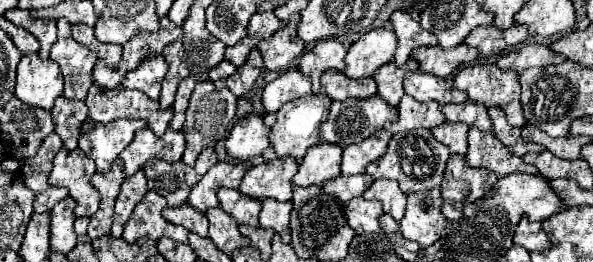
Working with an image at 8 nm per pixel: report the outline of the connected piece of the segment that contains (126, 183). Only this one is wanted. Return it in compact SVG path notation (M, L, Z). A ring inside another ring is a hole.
M143 170L127 176L121 184L121 192L117 196L115 202L115 216L113 216L113 236L121 236L123 234L123 226L129 220L135 204L139 204L139 200L147 194L147 178L143 174Z

